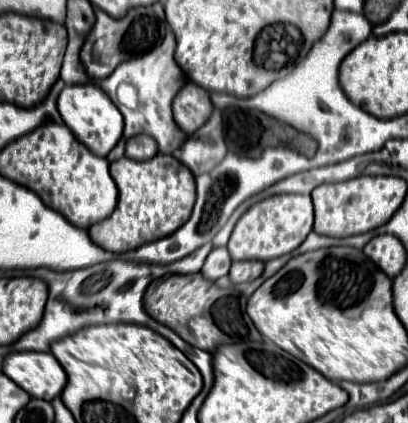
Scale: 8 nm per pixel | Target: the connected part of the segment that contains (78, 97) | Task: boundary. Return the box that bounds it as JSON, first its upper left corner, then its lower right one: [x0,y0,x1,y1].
[57,84,123,156]

